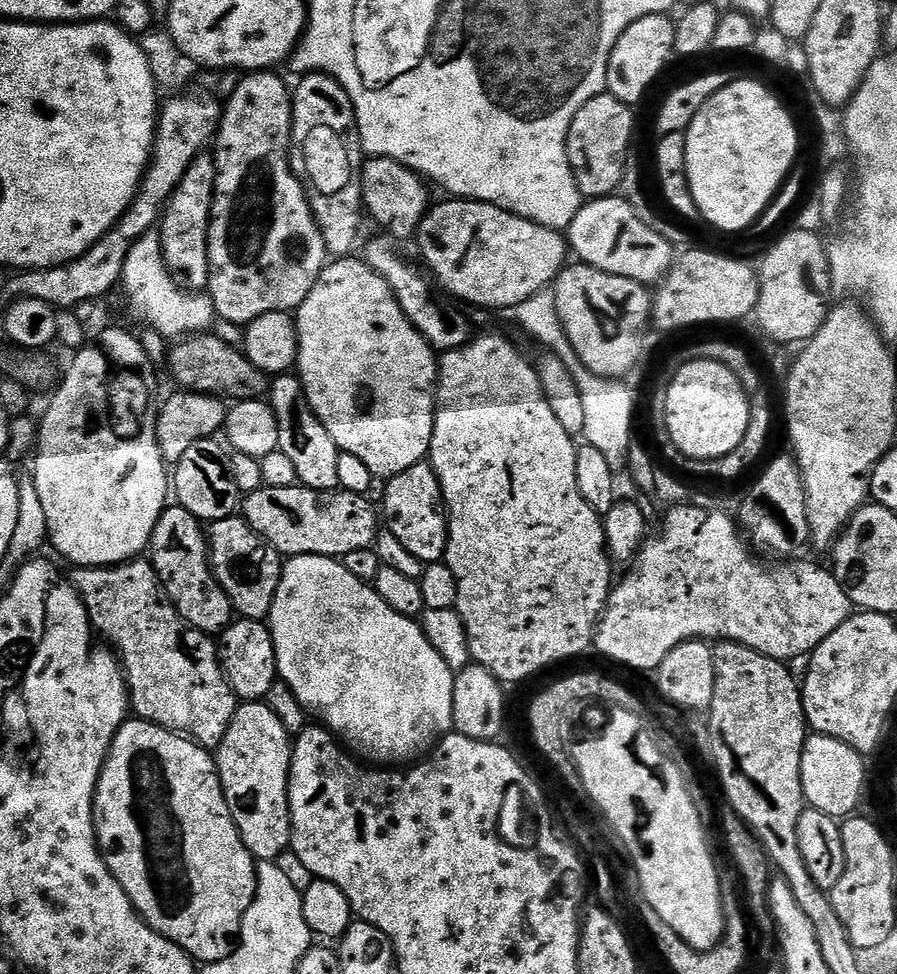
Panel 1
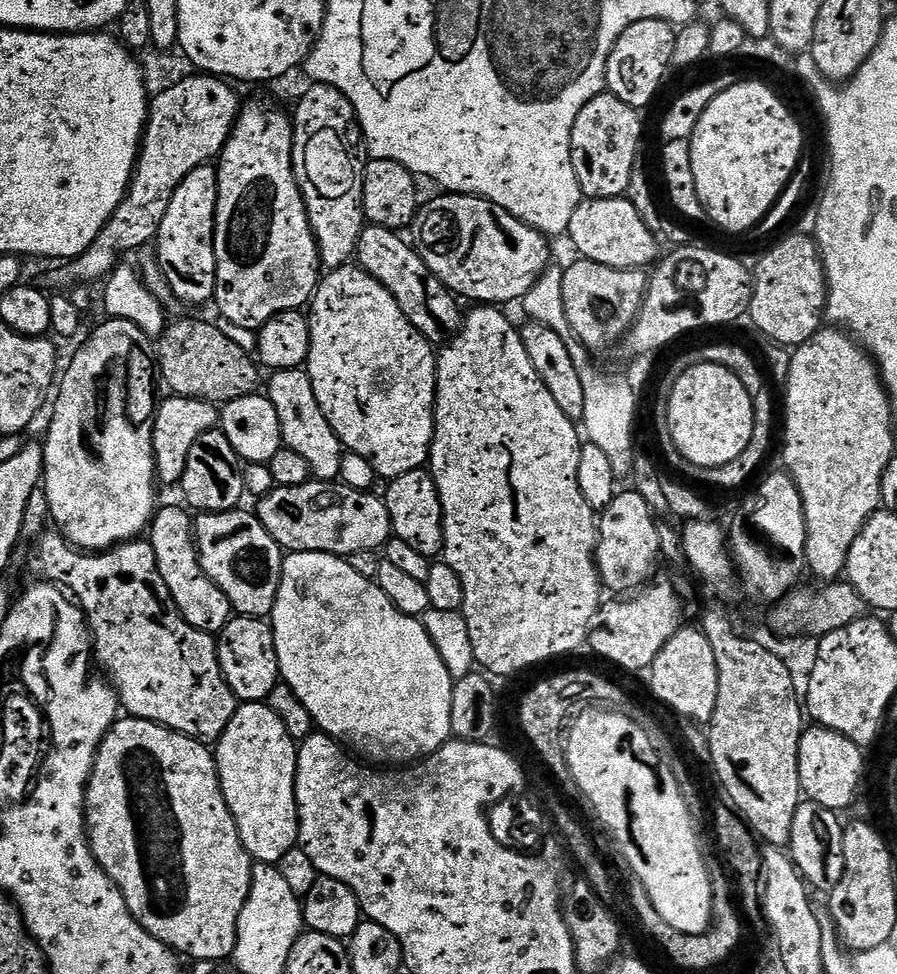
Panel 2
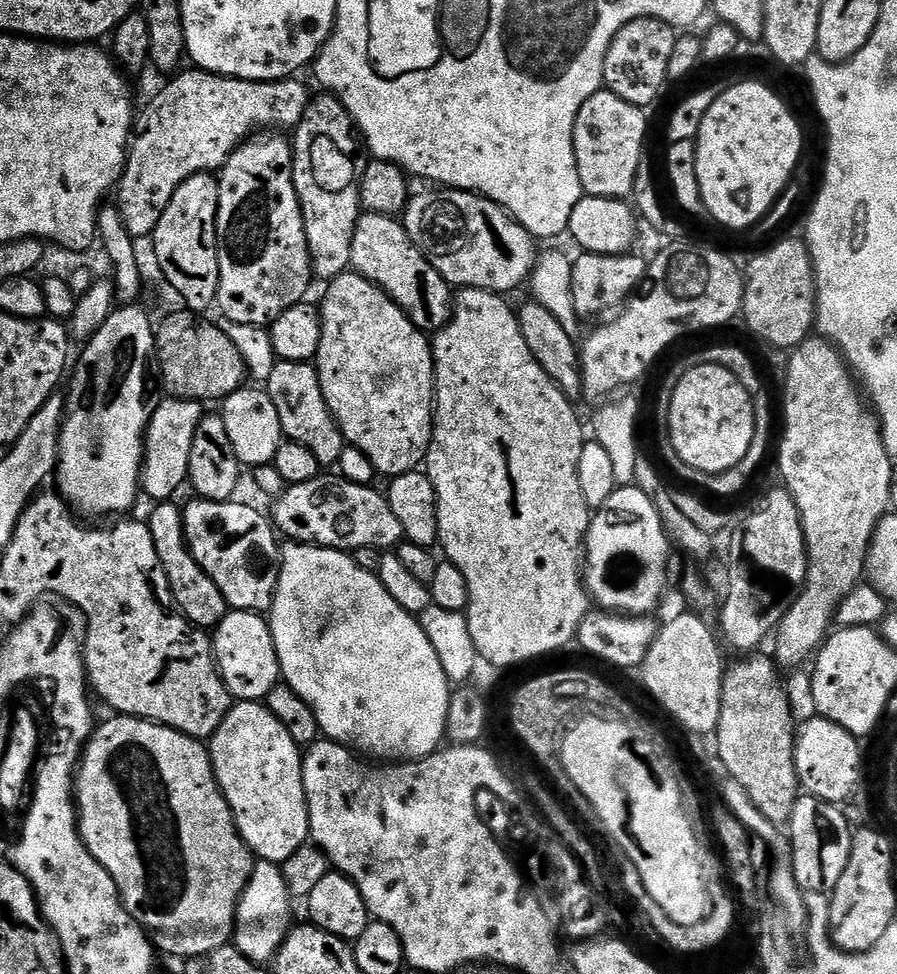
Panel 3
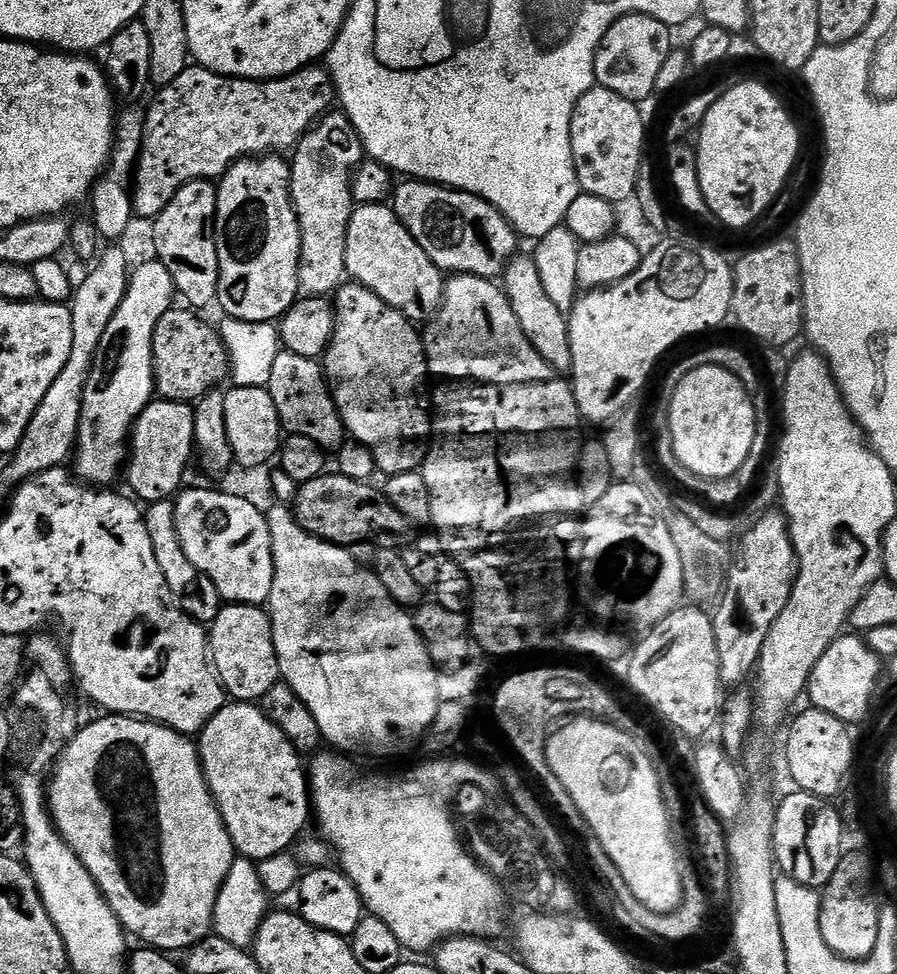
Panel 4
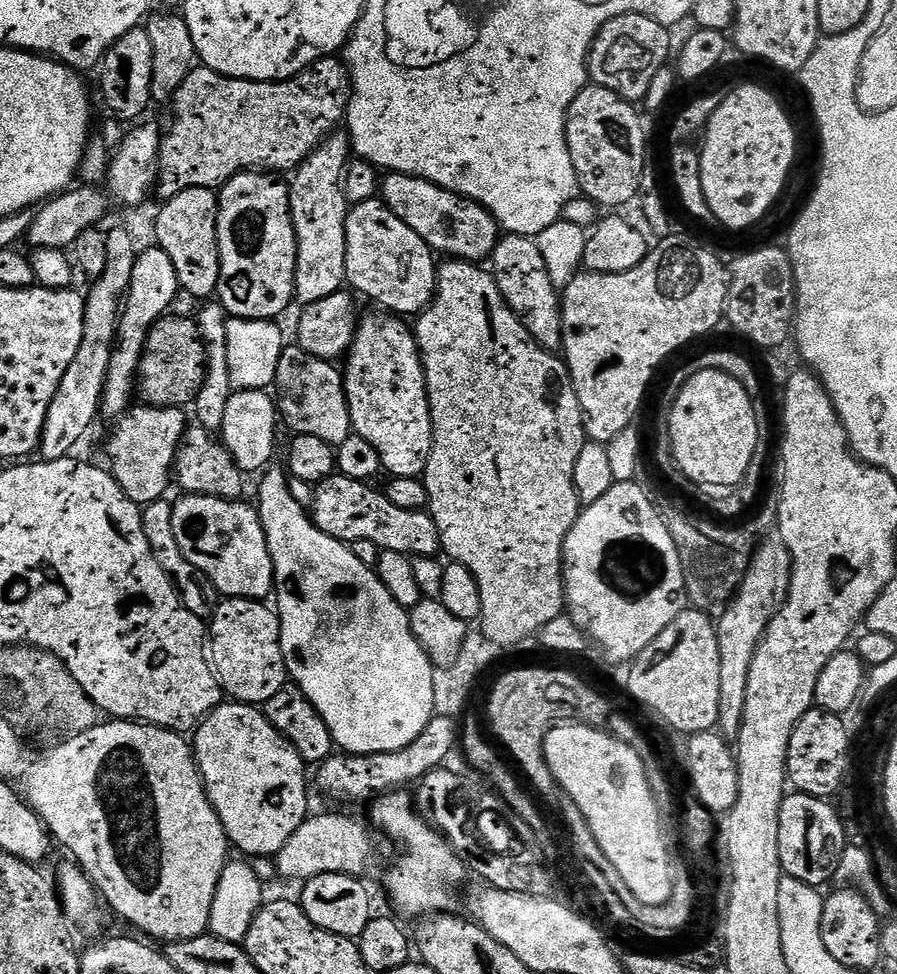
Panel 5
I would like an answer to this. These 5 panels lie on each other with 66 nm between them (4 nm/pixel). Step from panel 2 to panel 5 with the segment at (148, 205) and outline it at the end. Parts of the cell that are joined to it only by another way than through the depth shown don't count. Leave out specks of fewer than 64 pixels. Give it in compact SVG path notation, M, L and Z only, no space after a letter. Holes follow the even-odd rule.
M325 56L313 64L311 68L300 72L297 76L290 80L239 80L238 78L230 78L218 74L214 70L203 66L193 67L192 72L186 78L186 82L182 82L182 86L178 86L176 95L171 101L170 109L176 117L172 120L172 129L163 133L160 142L160 157L156 163L156 187L155 195L161 201L166 202L170 198L174 198L178 194L182 194L182 190L190 190L191 188L210 188L219 189L221 186L234 179L239 172L245 170L263 169L268 174L284 174L280 172L291 173L299 168L302 161L307 160L310 153L315 150L318 145L323 142L326 137L332 135L345 123L348 114L348 101L352 98L352 86L348 74L348 65L343 59L336 56Z

